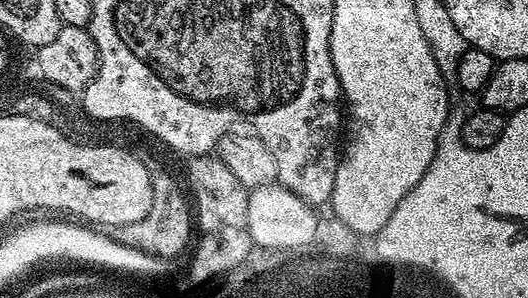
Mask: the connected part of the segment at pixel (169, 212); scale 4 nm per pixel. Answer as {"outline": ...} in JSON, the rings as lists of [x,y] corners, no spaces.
{"outline":[[[150,160],[148,167],[149,178],[153,181],[151,211],[147,211],[147,215],[143,215],[143,219],[138,219],[135,223],[112,226],[111,236],[127,247],[138,248],[152,256],[173,259],[184,251],[185,244],[189,241],[189,232],[193,229],[193,221],[189,218],[189,205],[185,202],[176,179],[159,162]]]}

